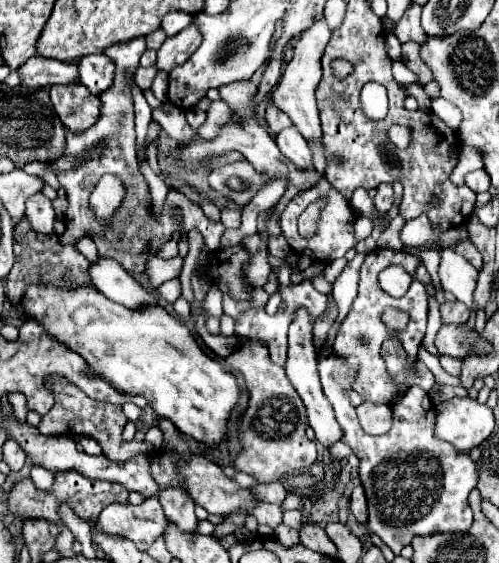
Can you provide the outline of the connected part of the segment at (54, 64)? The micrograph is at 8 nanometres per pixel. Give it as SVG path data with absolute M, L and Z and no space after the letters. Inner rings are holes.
M40 55L32 57L22 65L22 83L28 87L46 87L56 83L74 83L78 81L78 65L62 63L56 59L44 59Z

